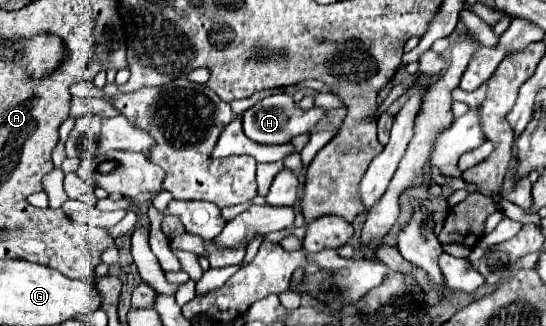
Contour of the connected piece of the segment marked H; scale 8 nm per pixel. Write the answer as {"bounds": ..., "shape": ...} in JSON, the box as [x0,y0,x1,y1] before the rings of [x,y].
{"bounds":[243,94,325,144],"shape":[[[285,94],[267,96],[265,100],[257,102],[243,114],[243,132],[247,134],[249,140],[253,140],[257,144],[287,144],[287,142],[291,142],[293,136],[313,130],[315,124],[323,118],[323,114],[325,114],[323,108],[311,108],[307,112],[303,112],[299,108],[299,116],[297,116],[297,104],[293,102],[293,98],[289,98]]]}

